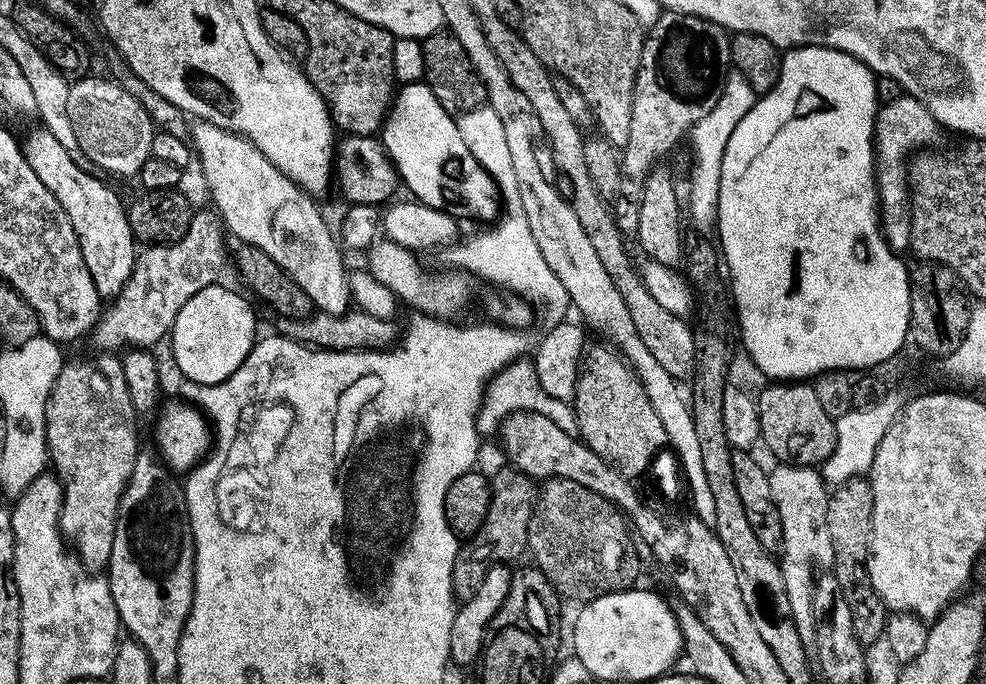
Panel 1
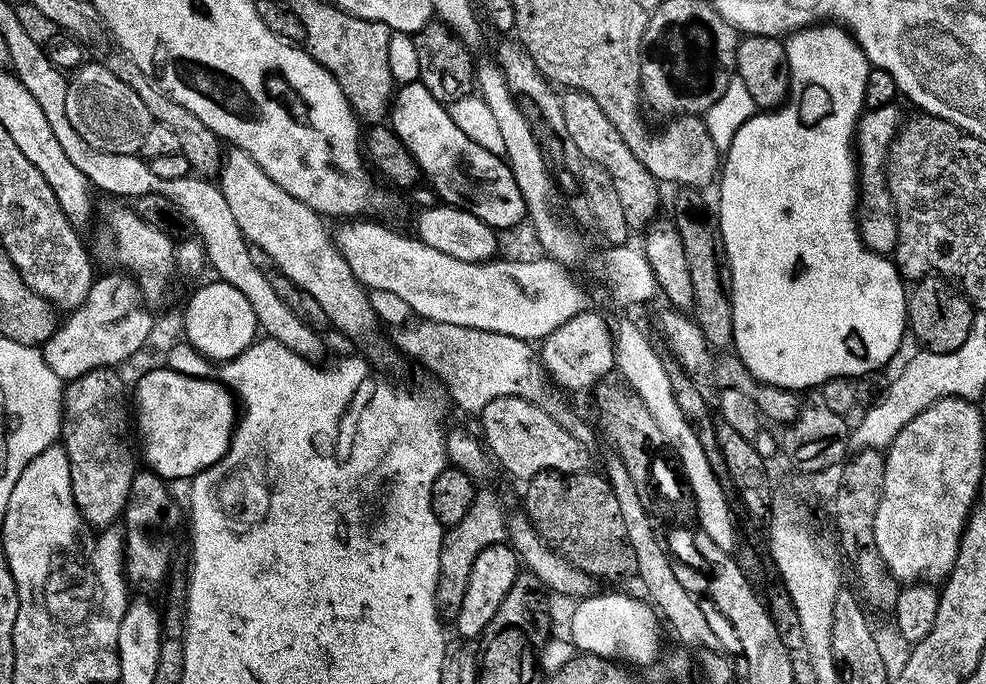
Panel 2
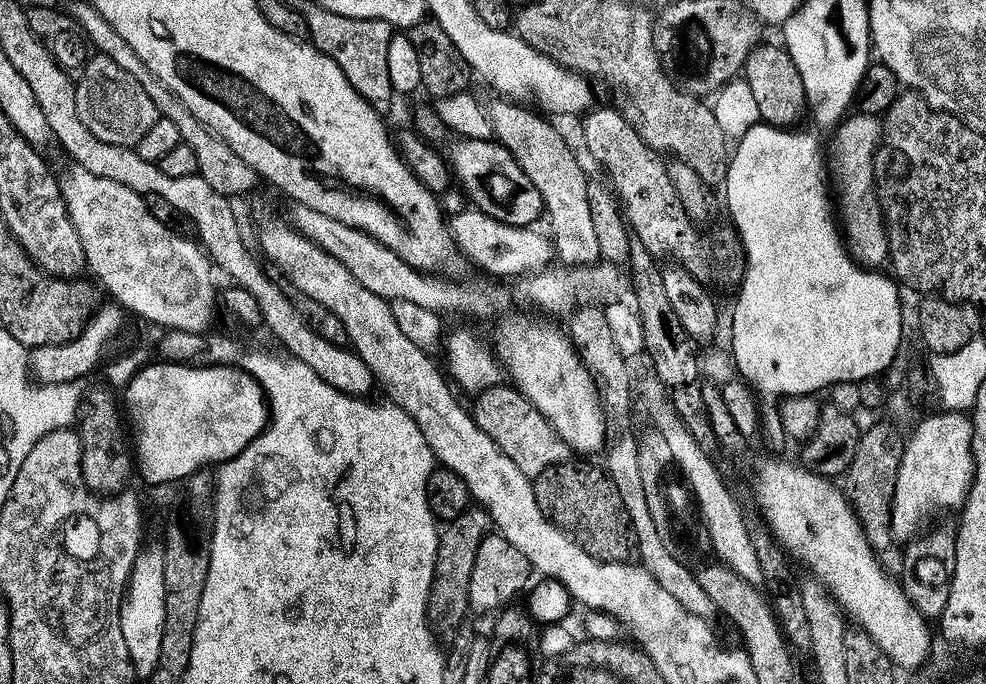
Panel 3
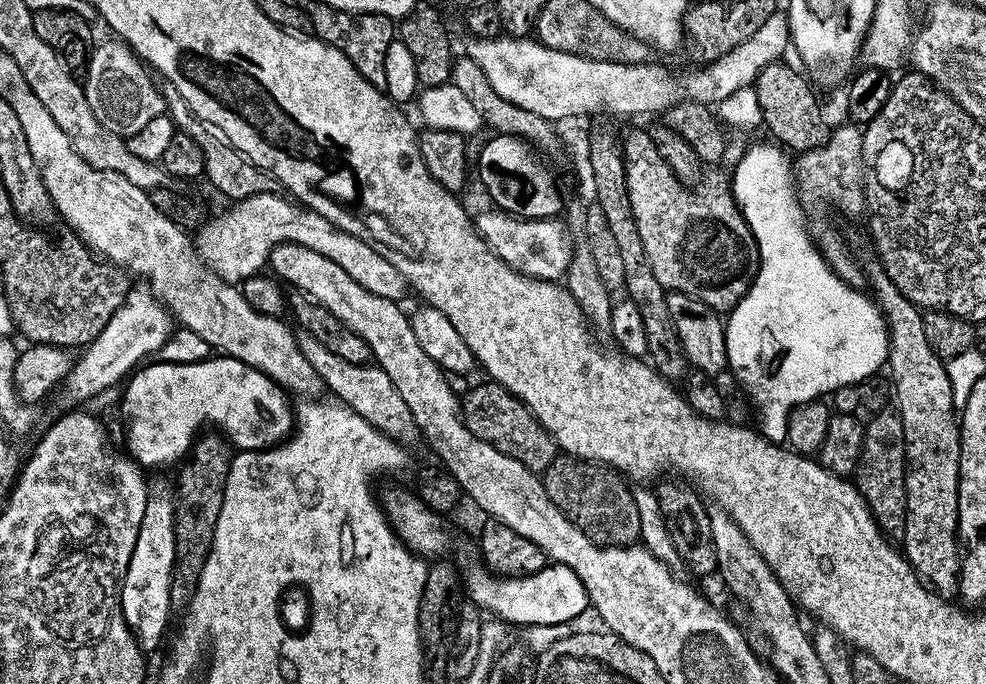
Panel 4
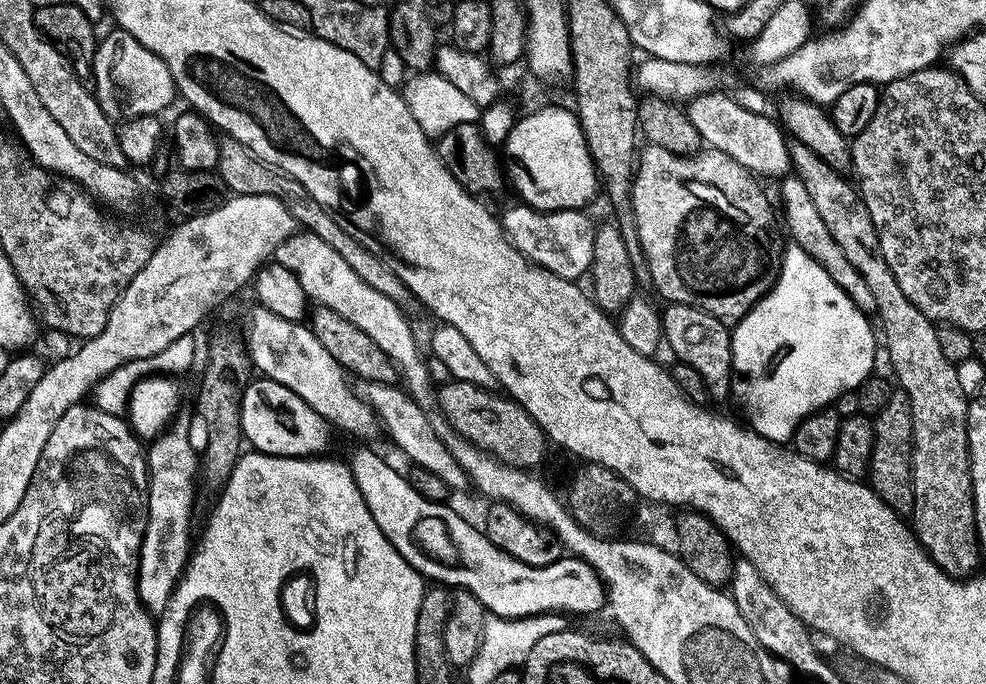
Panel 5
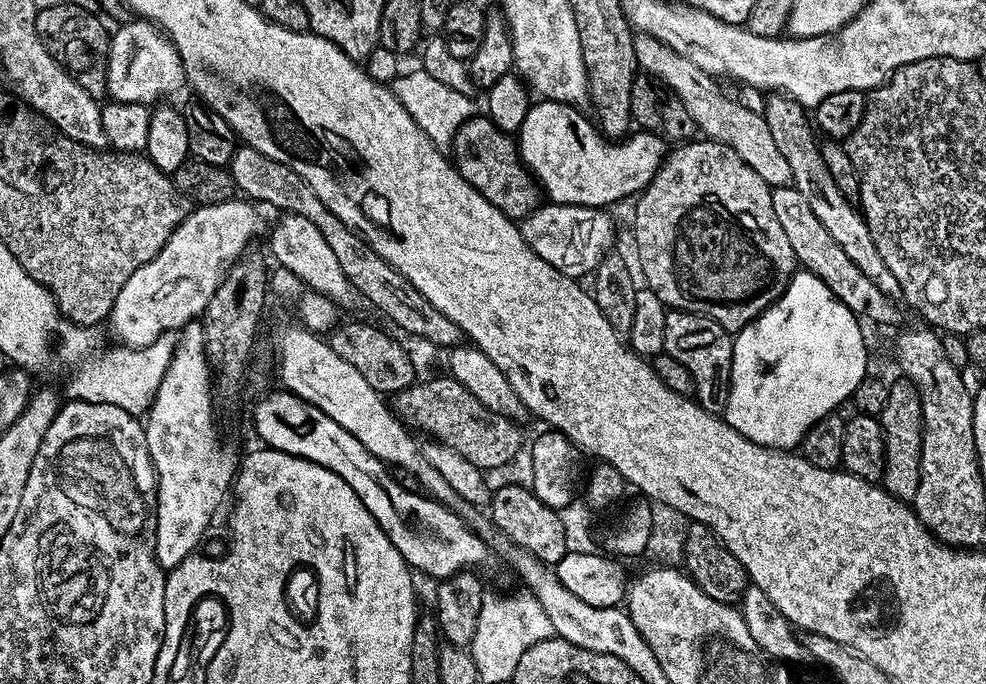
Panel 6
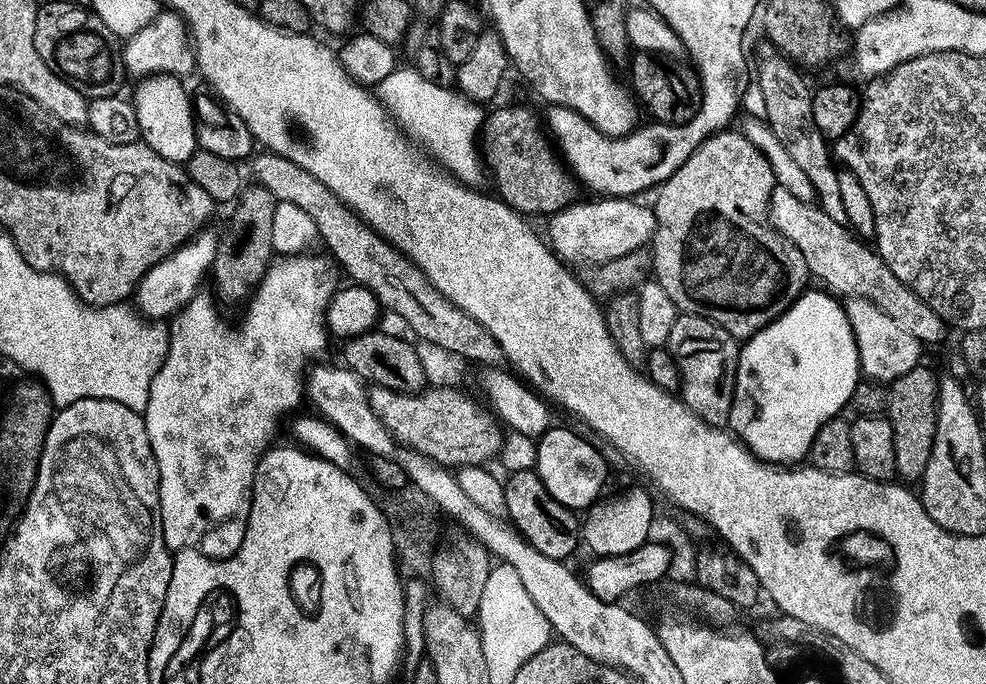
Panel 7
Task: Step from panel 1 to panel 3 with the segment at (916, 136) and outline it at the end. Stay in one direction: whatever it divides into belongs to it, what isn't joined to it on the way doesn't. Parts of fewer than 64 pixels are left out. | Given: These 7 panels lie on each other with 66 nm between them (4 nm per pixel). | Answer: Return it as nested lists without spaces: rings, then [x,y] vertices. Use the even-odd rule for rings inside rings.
[[[857,111],[840,121],[833,131],[832,156],[830,152],[830,172],[842,187],[844,200],[844,220],[842,216],[842,236],[845,248],[857,264],[864,266],[872,256],[873,265],[880,266],[888,259],[887,230],[884,227],[884,212],[876,191],[874,177],[874,156],[880,142],[881,121],[875,116],[867,116]]]

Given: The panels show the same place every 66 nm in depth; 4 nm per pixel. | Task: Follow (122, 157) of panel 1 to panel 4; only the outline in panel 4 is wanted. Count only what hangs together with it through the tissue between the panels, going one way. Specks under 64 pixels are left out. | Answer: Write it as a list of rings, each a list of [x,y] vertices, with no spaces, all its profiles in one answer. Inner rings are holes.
[[[111,38],[92,54],[82,83],[90,110],[104,129],[128,139],[166,110],[164,95],[150,78],[145,63],[124,41]]]

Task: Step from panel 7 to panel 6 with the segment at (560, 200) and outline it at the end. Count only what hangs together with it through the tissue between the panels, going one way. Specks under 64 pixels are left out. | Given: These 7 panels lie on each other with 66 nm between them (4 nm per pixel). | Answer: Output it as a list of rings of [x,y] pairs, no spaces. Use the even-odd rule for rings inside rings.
[[[472,115],[457,130],[450,152],[462,178],[466,178],[466,182],[470,182],[470,186],[474,186],[474,190],[478,190],[482,198],[486,198],[486,202],[502,210],[502,214],[506,214],[511,220],[524,220],[541,207],[542,189],[536,183],[536,177],[521,160],[517,141],[500,129],[489,115]]]

